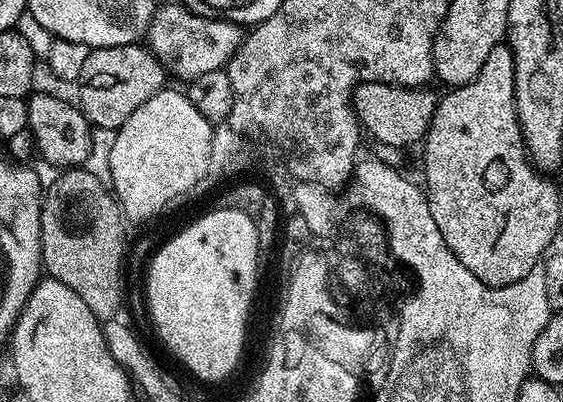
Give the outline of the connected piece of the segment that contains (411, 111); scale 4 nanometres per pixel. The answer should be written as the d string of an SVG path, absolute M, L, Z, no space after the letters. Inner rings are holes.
M362 82L353 90L352 106L355 108L357 118L361 124L361 127L363 128L363 131L367 135L369 133L374 139L378 140L380 143L386 146L390 146L392 148L400 148L407 144L408 138L412 142L419 143L421 139L423 139L424 135L427 134L428 125L430 124L430 120L434 116L434 112L436 111L436 104L438 101L437 95L432 95L430 91L431 89L428 88L412 88L407 90L405 89L405 87L397 86L395 83L389 82Z

